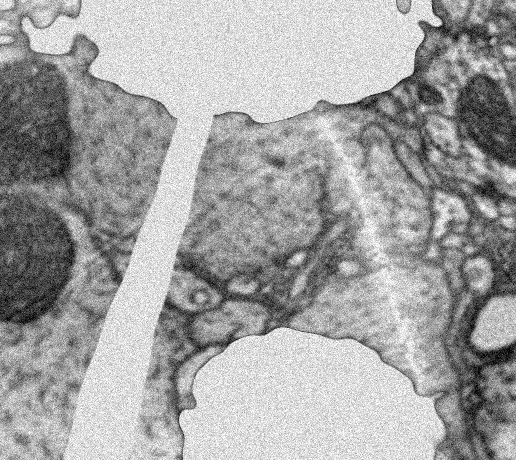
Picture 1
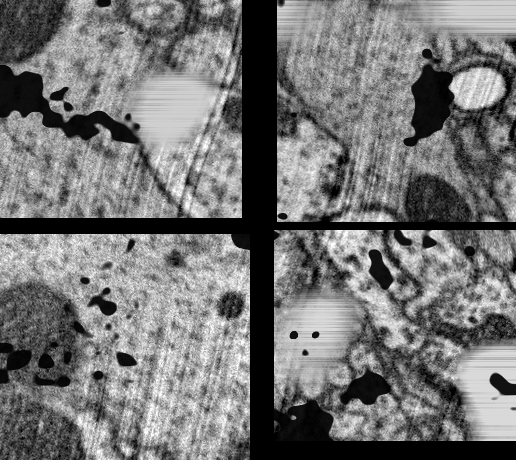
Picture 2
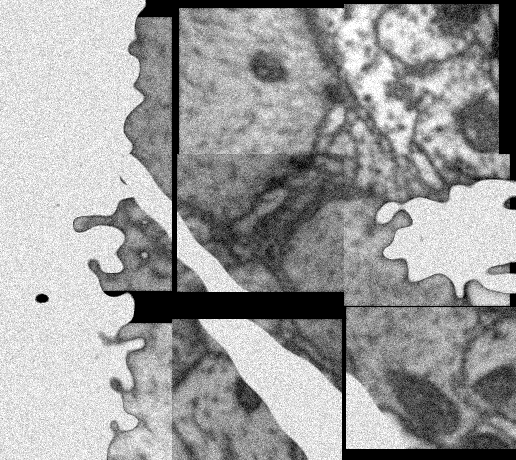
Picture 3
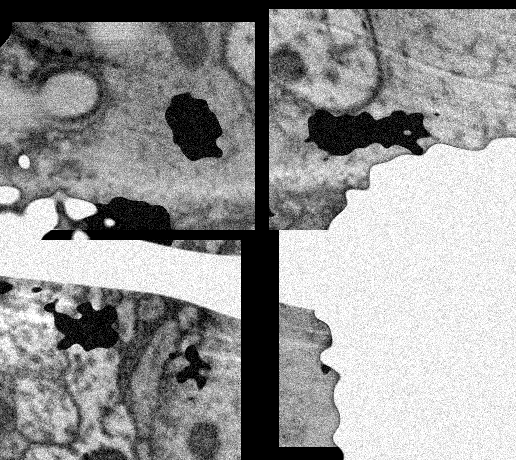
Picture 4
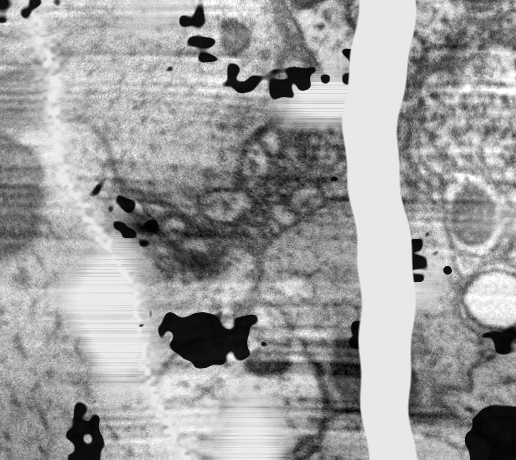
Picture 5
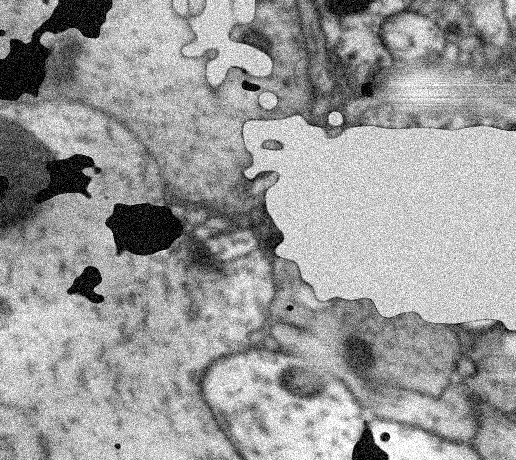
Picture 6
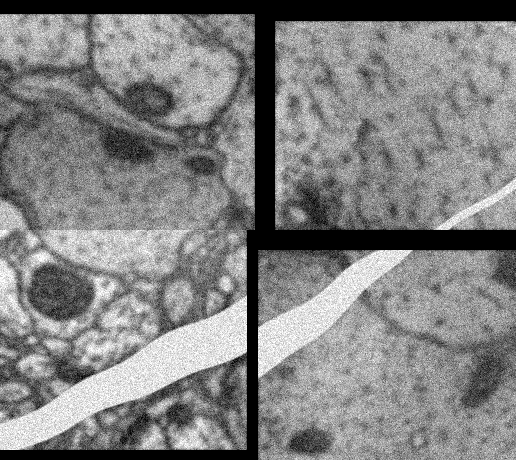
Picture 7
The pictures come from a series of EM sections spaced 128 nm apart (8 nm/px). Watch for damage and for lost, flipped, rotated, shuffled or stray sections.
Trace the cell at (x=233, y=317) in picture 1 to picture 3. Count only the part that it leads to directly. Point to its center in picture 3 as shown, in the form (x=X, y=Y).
(x=253, y=283)

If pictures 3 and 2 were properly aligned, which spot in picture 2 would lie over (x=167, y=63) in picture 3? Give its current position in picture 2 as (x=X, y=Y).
(x=145, y=291)

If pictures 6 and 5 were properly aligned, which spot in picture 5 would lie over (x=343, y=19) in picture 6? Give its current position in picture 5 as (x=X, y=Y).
(x=318, y=5)

